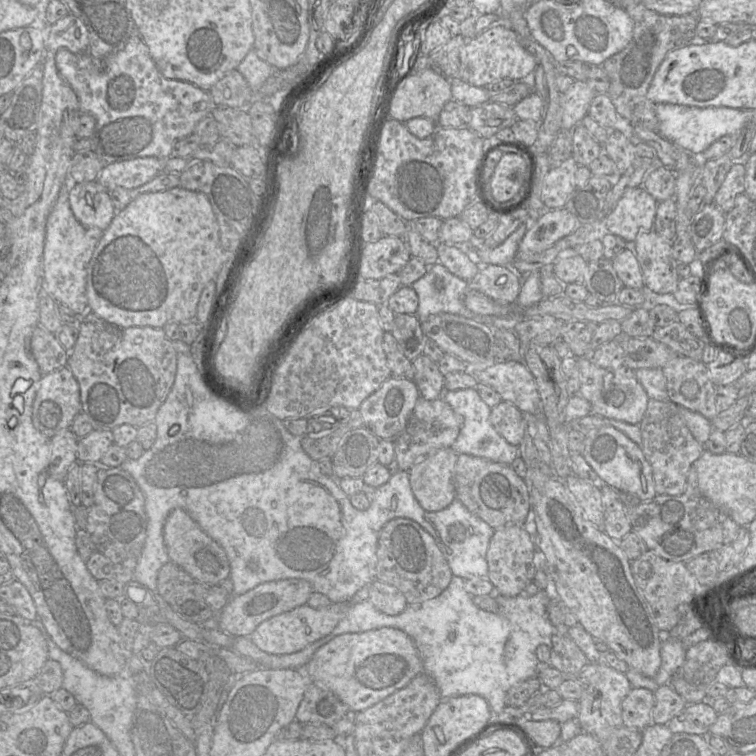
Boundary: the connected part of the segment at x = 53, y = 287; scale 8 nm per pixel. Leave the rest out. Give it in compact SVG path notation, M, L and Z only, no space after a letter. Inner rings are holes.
M68 172L47 218L43 252L43 287L57 303L81 314L89 308L86 296L87 268L103 231L98 228L85 228L75 218L69 203L69 194L75 184L76 181Z

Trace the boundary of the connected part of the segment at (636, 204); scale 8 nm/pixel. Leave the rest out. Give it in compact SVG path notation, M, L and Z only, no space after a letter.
M642 187L628 190L603 220L602 231L633 243L642 233L653 231L658 202Z

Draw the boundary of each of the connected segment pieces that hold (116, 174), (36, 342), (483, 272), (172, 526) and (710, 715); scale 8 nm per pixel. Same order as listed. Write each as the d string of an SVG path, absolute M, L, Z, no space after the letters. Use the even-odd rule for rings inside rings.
M140 157L105 164L97 182L107 190L123 187L135 189L152 180L165 170L165 159Z
M37 325L32 333L30 349L42 375L68 366L70 352L61 345L54 333L41 325Z
M487 264L480 267L480 271L474 279L474 285L470 285L470 287L475 287L500 305L514 306L518 299L521 285L522 277L511 266Z
M176 508L170 512L164 523L163 536L170 561L196 582L218 585L230 577L230 564L224 549L183 509Z
M704 700L687 705L667 725L673 734L688 733L707 737L710 735L709 728L714 724L717 716L710 701Z

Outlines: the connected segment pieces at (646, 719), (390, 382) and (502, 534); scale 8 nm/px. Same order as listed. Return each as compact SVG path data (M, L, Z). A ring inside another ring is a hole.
M632 688L621 704L623 725L643 730L652 723L654 705L655 697L652 691Z
M391 376L358 408L364 427L379 439L395 439L406 428L419 397L414 380Z
M506 525L494 530L486 554L487 578L494 586L494 593L508 597L521 594L524 588L534 579L536 571L534 565L535 551L534 538L523 525Z

